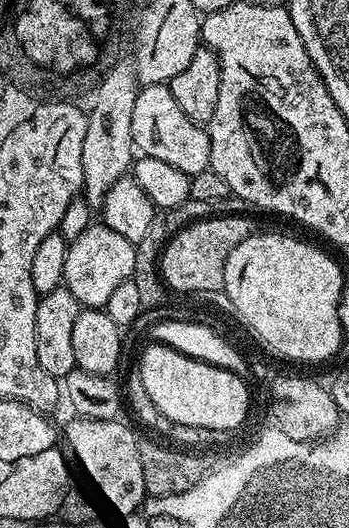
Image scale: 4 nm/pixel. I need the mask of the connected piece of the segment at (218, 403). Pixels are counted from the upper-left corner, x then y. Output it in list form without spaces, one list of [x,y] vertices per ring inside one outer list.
[[[150,343],[147,346],[136,369],[143,377],[149,398],[175,425],[238,431],[245,423],[246,412],[250,409],[250,393],[243,378],[227,369],[192,359],[166,345]]]

